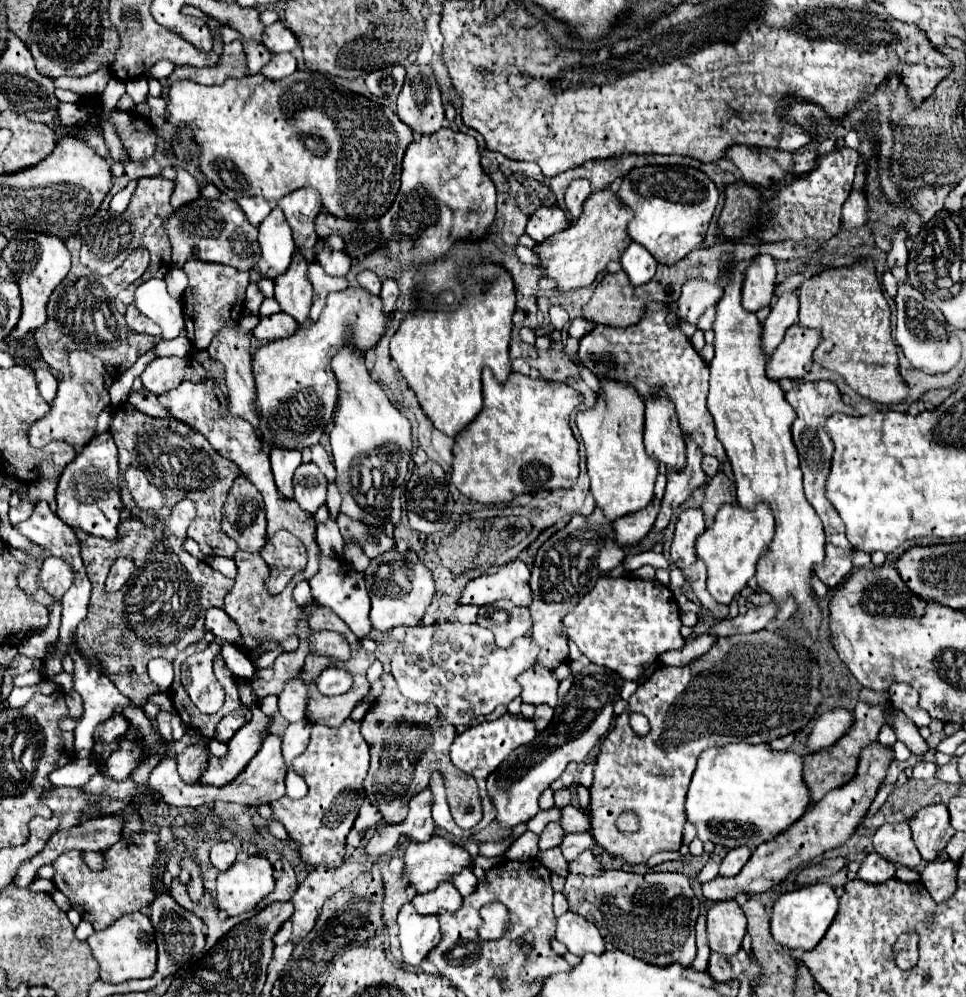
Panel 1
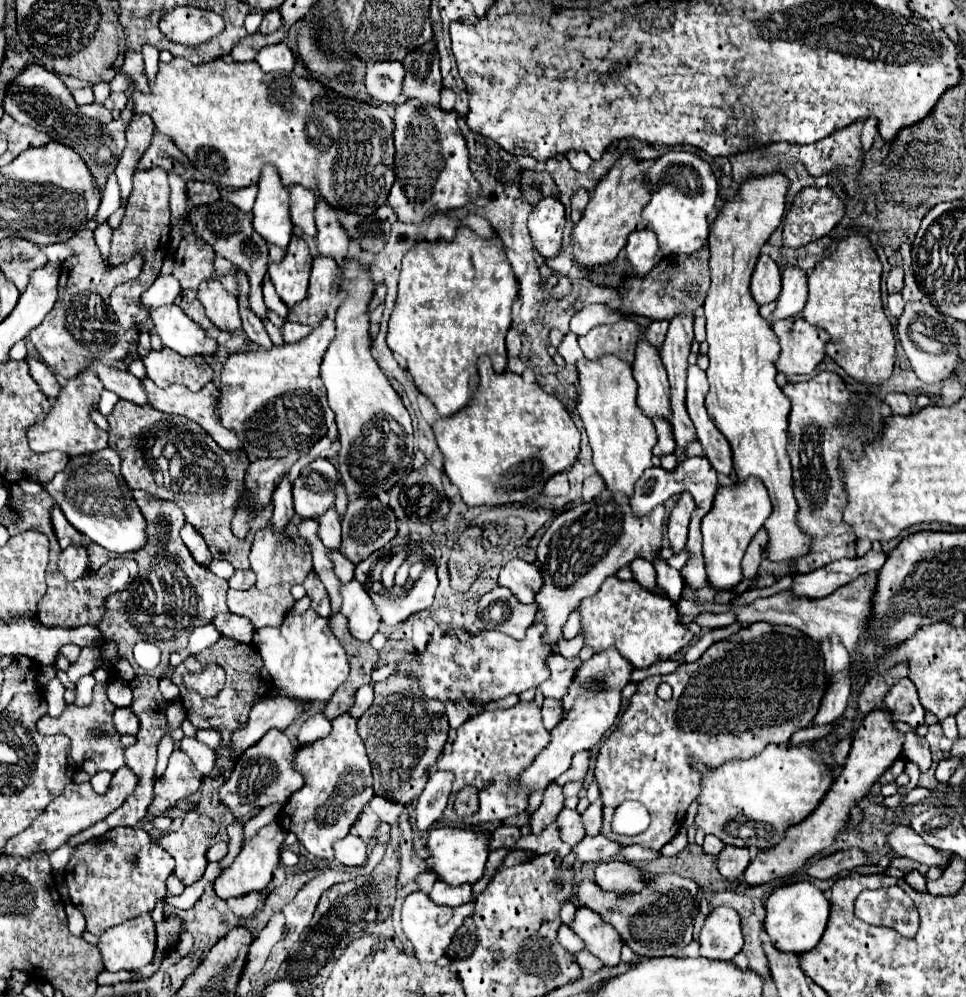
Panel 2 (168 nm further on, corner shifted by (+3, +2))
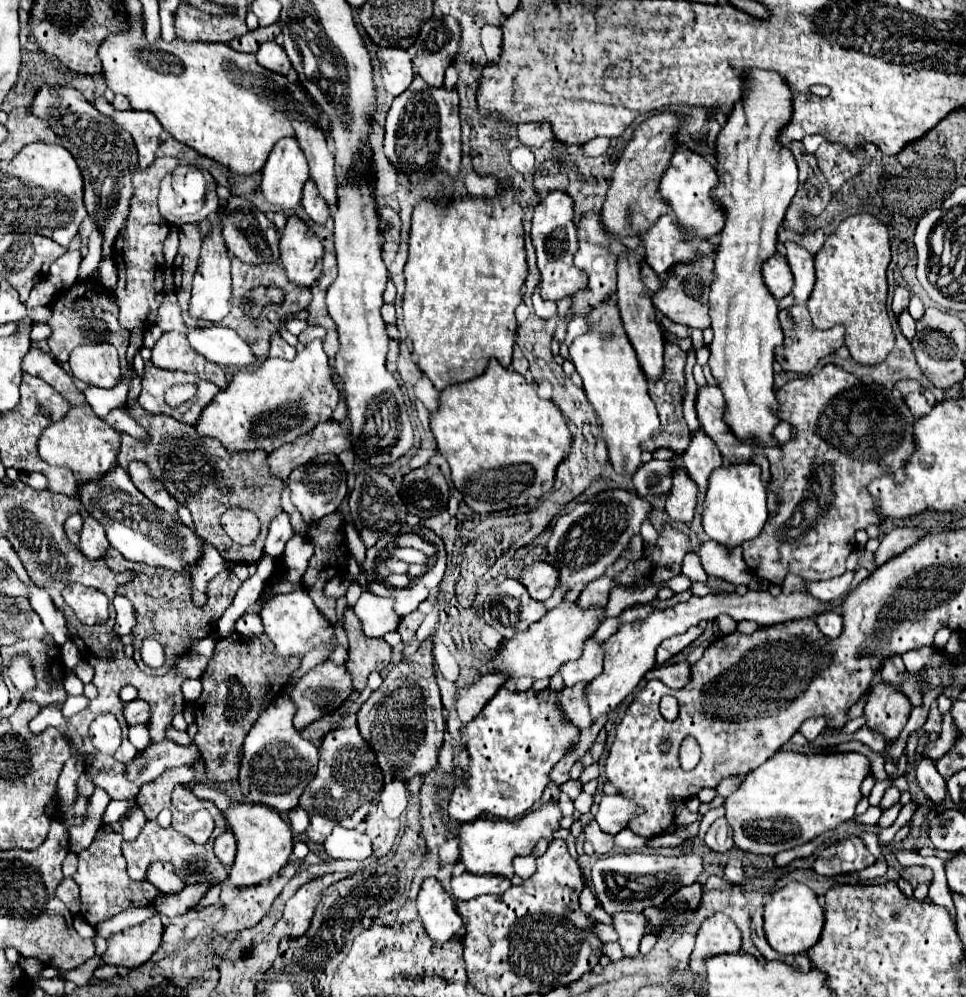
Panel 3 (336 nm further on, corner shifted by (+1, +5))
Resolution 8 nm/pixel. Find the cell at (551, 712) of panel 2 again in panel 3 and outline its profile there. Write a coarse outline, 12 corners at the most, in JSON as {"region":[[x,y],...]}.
{"region":[[587,683],[563,689],[559,705],[567,717],[587,729],[593,717],[587,709]]}

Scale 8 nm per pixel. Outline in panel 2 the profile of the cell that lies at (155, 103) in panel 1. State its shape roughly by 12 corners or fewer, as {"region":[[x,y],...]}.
{"region":[[128,49],[123,66],[127,74],[141,92],[150,89],[141,52]]}

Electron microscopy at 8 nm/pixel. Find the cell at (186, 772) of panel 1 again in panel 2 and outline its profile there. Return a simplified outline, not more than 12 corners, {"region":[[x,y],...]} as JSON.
{"region":[[175,750],[155,782],[149,812],[167,814],[195,794],[203,776],[185,752]]}

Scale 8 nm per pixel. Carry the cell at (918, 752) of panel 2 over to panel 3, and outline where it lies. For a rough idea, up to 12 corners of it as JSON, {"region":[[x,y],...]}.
{"region":[[923,757],[915,769],[917,783],[933,805],[947,797],[947,781],[935,763]]}

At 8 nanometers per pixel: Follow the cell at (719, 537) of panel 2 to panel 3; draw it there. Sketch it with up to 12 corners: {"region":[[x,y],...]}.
{"region":[[727,465],[709,477],[703,527],[737,547],[769,517],[761,467]]}

